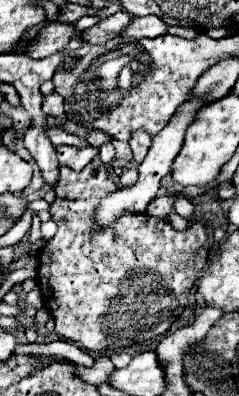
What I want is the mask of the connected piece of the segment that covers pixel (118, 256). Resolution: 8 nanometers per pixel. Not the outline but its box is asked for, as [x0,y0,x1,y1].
[38,160,210,354]

